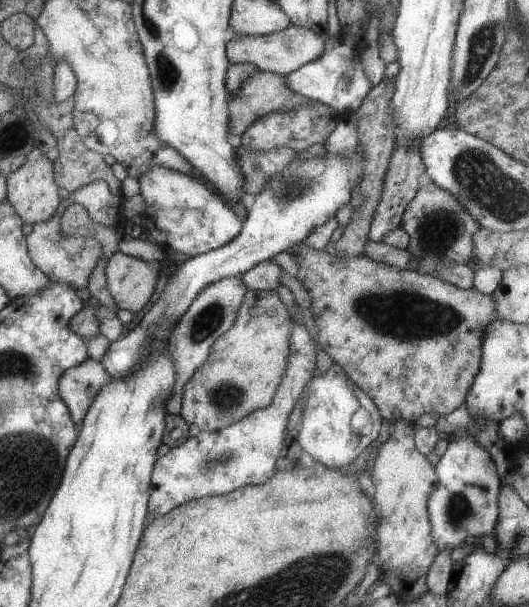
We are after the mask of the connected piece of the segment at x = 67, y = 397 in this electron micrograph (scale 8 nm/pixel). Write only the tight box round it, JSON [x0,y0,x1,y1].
[58,357,112,426]

